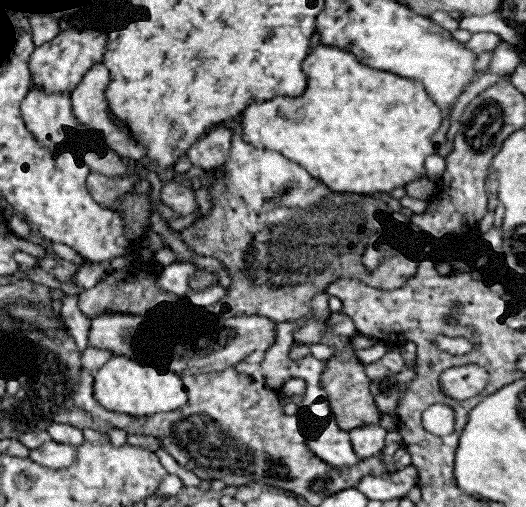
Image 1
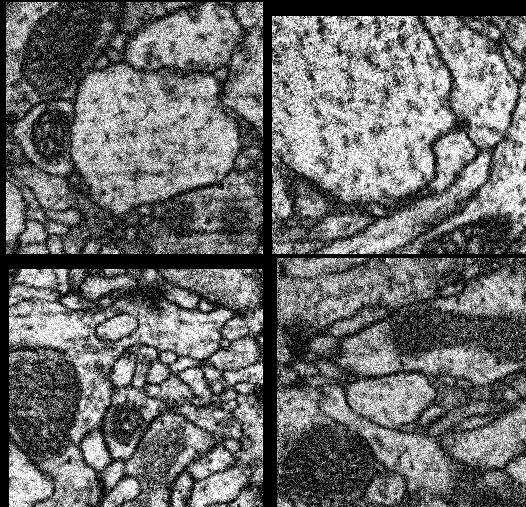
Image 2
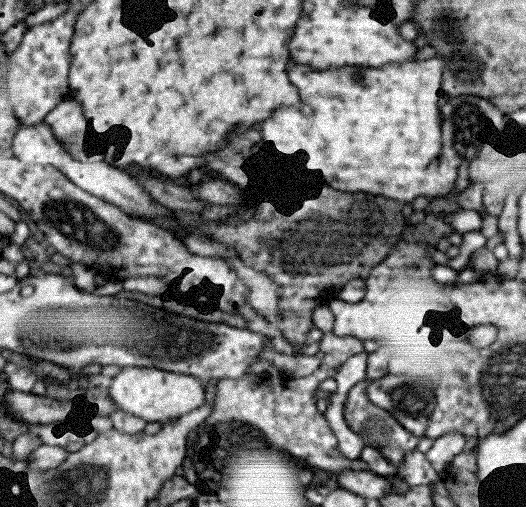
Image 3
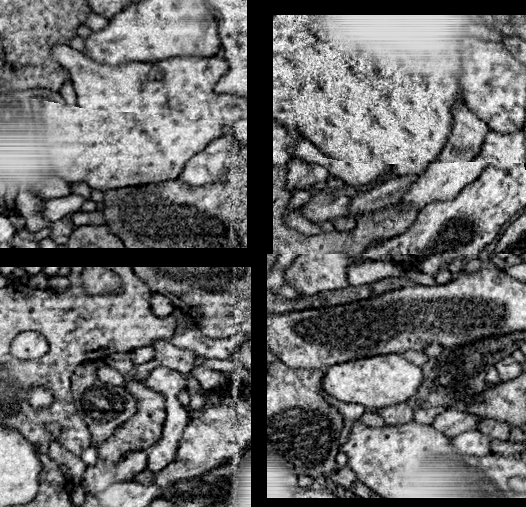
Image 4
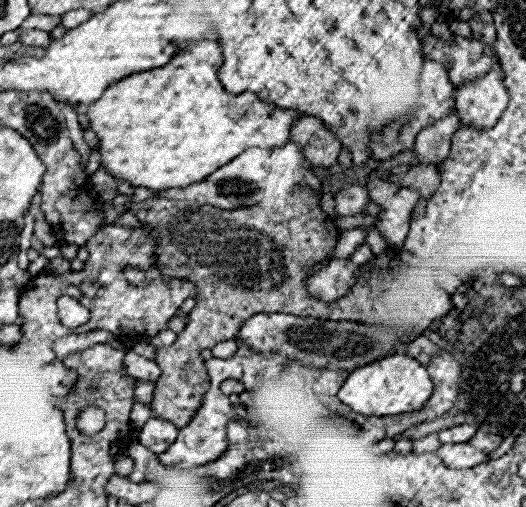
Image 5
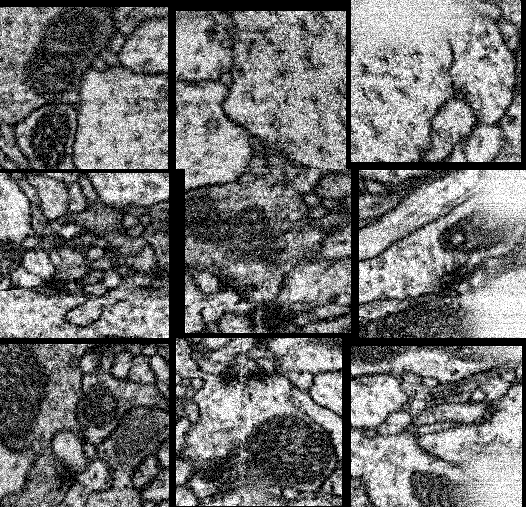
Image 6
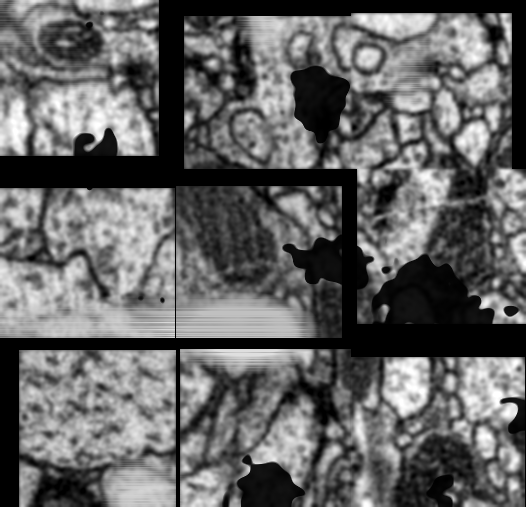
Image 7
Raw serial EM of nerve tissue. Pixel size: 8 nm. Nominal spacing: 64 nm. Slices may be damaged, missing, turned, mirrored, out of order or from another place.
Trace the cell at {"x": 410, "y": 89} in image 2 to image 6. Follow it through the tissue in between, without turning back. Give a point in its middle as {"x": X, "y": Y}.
{"x": 332, "y": 63}

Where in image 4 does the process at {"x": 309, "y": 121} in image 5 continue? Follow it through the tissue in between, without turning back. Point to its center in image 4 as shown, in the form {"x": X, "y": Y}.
{"x": 299, "y": 175}

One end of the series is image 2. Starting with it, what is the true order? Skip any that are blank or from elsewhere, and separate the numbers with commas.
2, 6, 3, 4, 7, 1, 5

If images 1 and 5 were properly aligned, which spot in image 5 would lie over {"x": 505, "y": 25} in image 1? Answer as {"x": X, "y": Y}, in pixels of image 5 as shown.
{"x": 20, "y": 25}

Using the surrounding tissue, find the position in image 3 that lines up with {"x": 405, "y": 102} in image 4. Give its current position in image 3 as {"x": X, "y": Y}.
{"x": 133, "y": 86}

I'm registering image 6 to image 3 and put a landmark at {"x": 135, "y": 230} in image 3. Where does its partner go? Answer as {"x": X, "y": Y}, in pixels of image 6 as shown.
{"x": 428, "y": 232}

